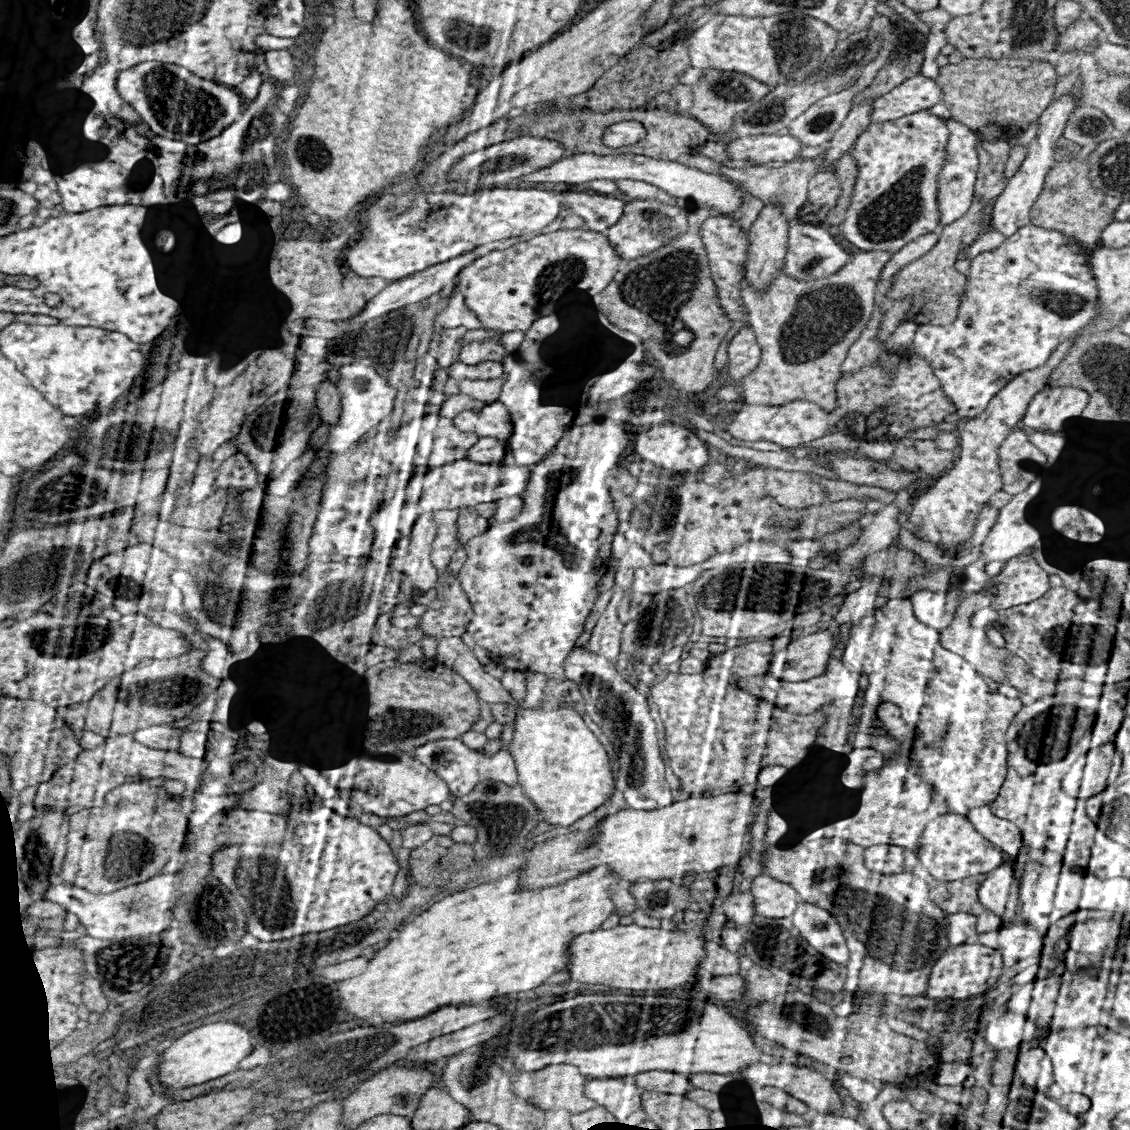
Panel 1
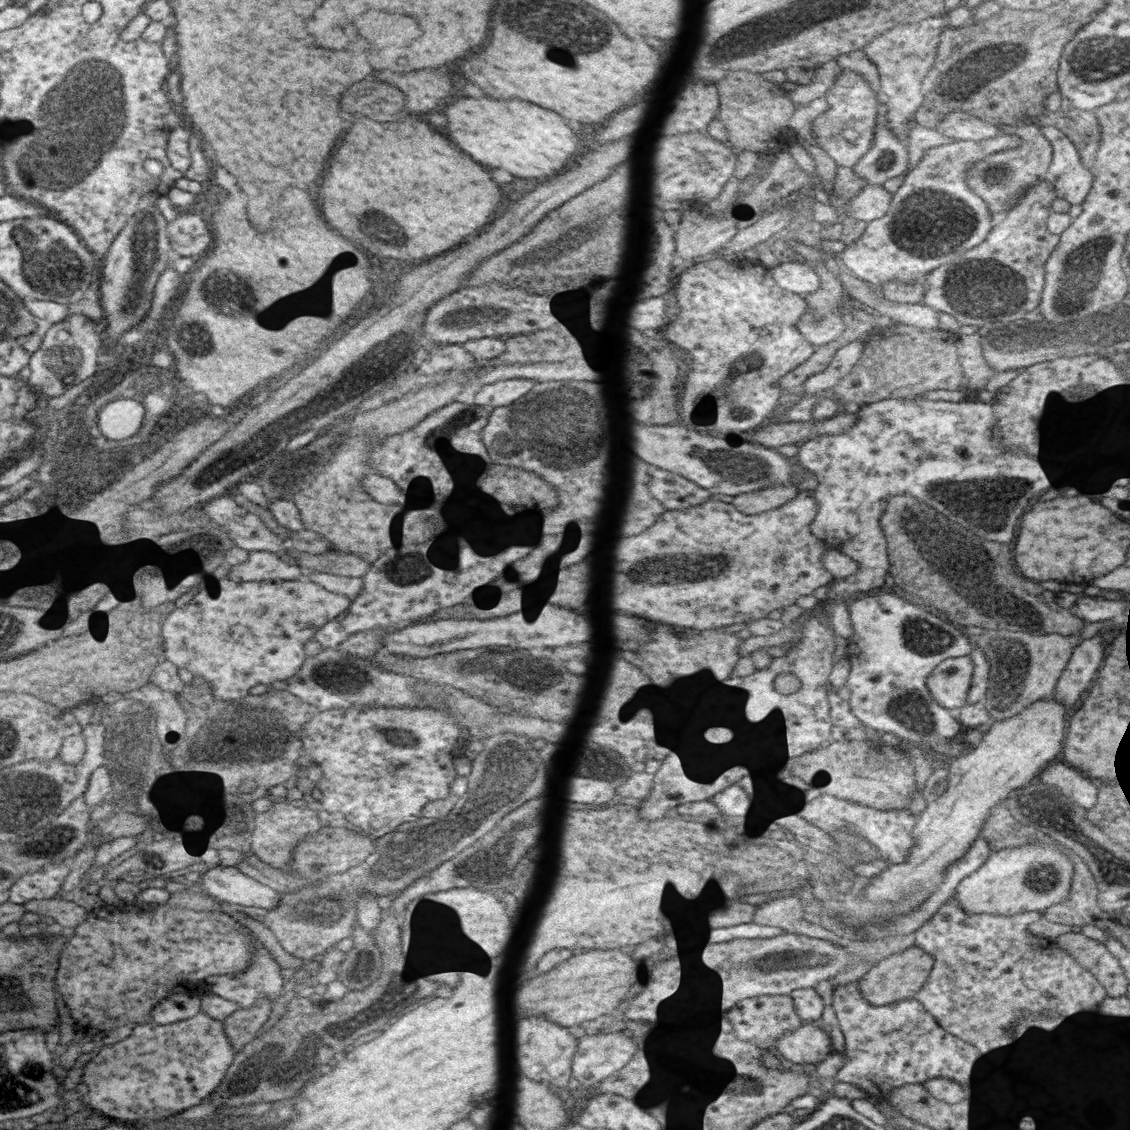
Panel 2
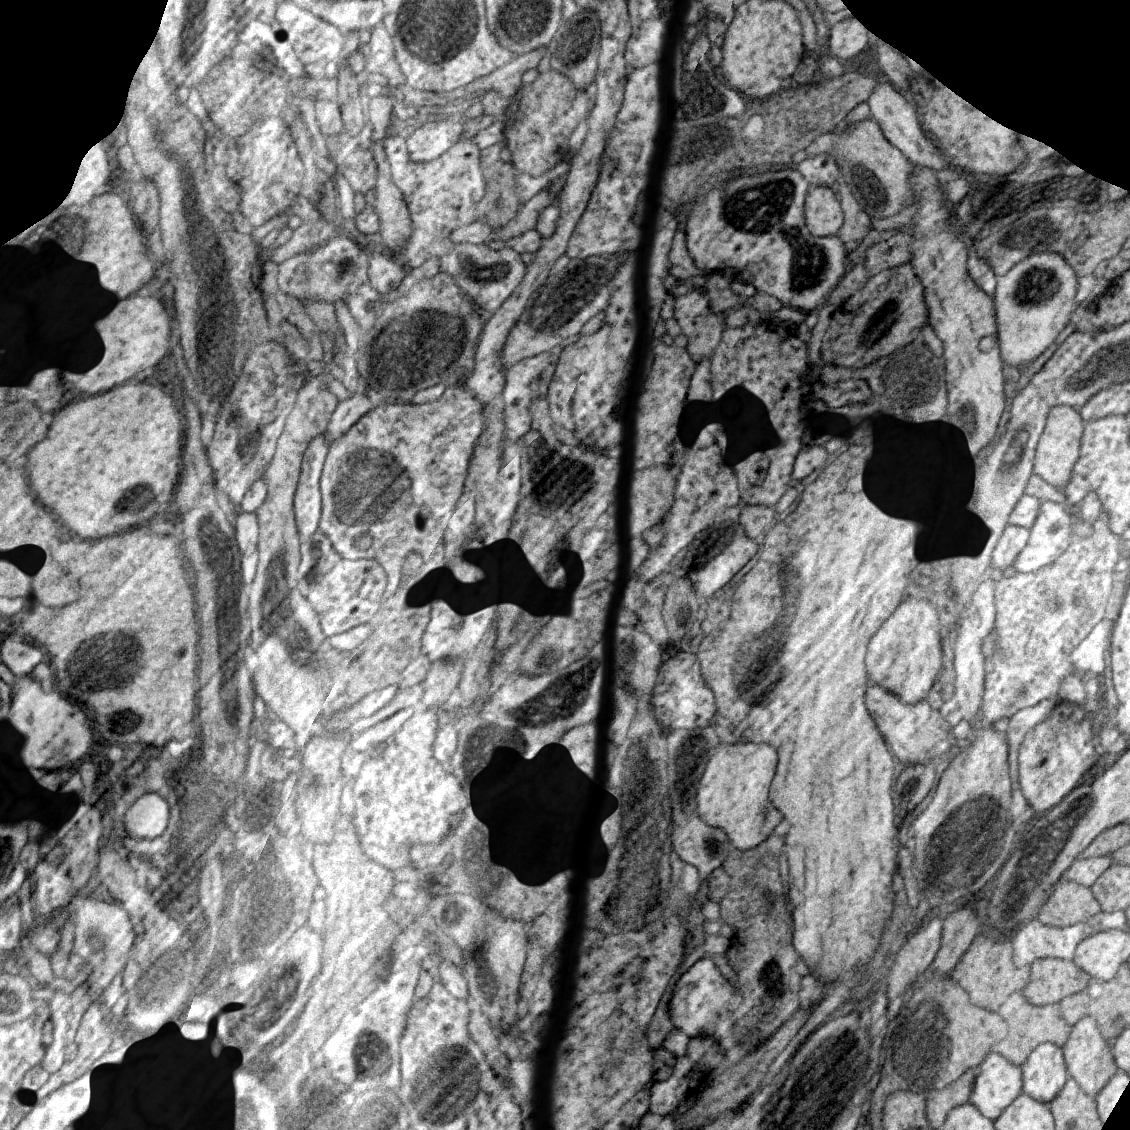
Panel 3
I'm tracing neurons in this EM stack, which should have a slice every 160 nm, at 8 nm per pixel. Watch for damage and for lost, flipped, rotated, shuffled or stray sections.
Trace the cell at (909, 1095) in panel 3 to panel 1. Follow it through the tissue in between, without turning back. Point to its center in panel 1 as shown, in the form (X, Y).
(399, 1091)

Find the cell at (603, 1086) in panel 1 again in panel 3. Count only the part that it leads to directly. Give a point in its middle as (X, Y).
(1033, 940)

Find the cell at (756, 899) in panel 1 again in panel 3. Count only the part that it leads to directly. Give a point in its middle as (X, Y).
(965, 705)

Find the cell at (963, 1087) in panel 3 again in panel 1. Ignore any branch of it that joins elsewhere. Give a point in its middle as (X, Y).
(440, 1111)

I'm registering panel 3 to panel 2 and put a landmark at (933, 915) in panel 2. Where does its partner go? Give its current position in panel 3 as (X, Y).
(1017, 366)

